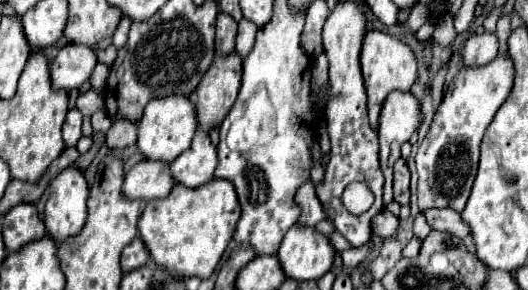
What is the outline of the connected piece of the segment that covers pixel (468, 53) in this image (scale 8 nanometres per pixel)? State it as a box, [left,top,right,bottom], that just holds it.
[463,33,497,65]

